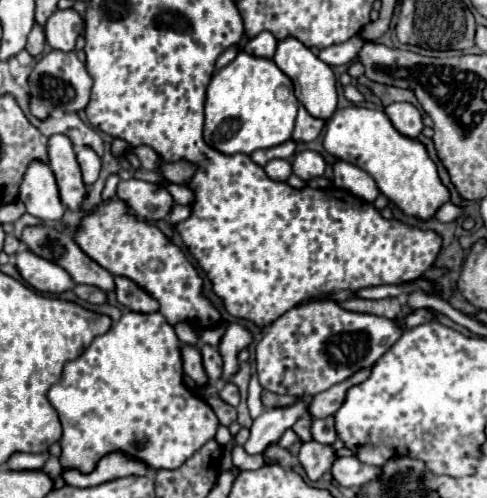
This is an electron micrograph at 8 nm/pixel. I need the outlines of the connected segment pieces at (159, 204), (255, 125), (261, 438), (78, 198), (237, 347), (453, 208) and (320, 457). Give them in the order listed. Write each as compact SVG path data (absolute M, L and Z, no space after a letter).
M142 179L120 181L116 189L116 197L128 205L128 209L144 221L164 219L172 209L172 195L158 185L146 183Z
M242 51L232 63L214 73L206 89L204 141L208 147L226 155L250 155L256 149L276 147L292 137L296 111L298 99L292 81L276 67L276 63Z
M300 397L290 407L274 407L266 409L264 415L260 415L254 425L250 427L250 439L246 441L244 449L246 453L262 453L270 443L276 443L286 429L290 429L298 417L306 413L306 407L310 403L310 397Z
M52 135L48 141L48 159L52 173L56 175L62 203L68 209L80 209L82 199L86 197L86 185L76 161L76 153L66 135Z
M228 323L222 339L220 339L220 345L218 345L218 351L224 359L224 381L230 381L232 375L238 373L240 369L240 363L238 363L238 353L242 349L246 349L250 343L252 343L252 333L238 325L238 323Z
M444 203L438 211L436 211L436 219L442 221L442 223L448 223L448 221L454 221L462 215L462 209L458 205L452 205L452 203Z
M302 441L300 451L298 451L298 459L300 459L308 479L318 481L332 465L334 449L330 445L322 445L316 441Z

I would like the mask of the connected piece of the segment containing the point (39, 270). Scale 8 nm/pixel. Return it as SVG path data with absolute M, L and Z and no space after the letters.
M30 251L16 255L16 267L24 281L42 293L64 293L74 287L74 279L56 263L46 261Z

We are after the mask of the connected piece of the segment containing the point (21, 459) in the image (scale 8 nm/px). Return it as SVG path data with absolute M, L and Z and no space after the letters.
M16 453L6 461L6 467L10 471L40 471L44 467L46 459L48 459L48 455L44 455L44 453L40 453L40 455Z

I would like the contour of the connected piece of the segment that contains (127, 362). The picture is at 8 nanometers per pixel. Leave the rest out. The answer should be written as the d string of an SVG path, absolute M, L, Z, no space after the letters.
M128 311L108 333L96 337L90 347L64 365L62 377L48 389L48 399L58 411L62 423L60 439L60 465L62 469L76 469L80 473L92 473L96 463L114 451L122 451L138 461L144 461L148 469L178 469L190 459L206 441L214 439L218 429L218 417L212 407L196 397L182 381L182 343L176 337L172 325L160 313L134 313Z

